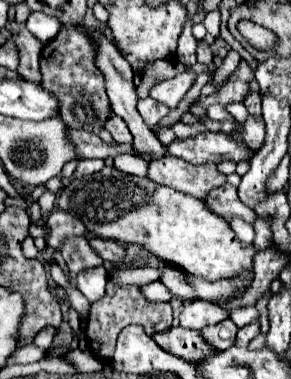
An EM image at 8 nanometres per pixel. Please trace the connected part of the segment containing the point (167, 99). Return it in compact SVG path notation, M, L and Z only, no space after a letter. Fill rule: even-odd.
M182 72L178 74L176 78L170 78L170 80L164 80L160 84L156 84L152 90L150 90L149 96L164 102L170 110L176 110L180 100L184 98L184 94L192 88L196 80L196 74L194 72Z

